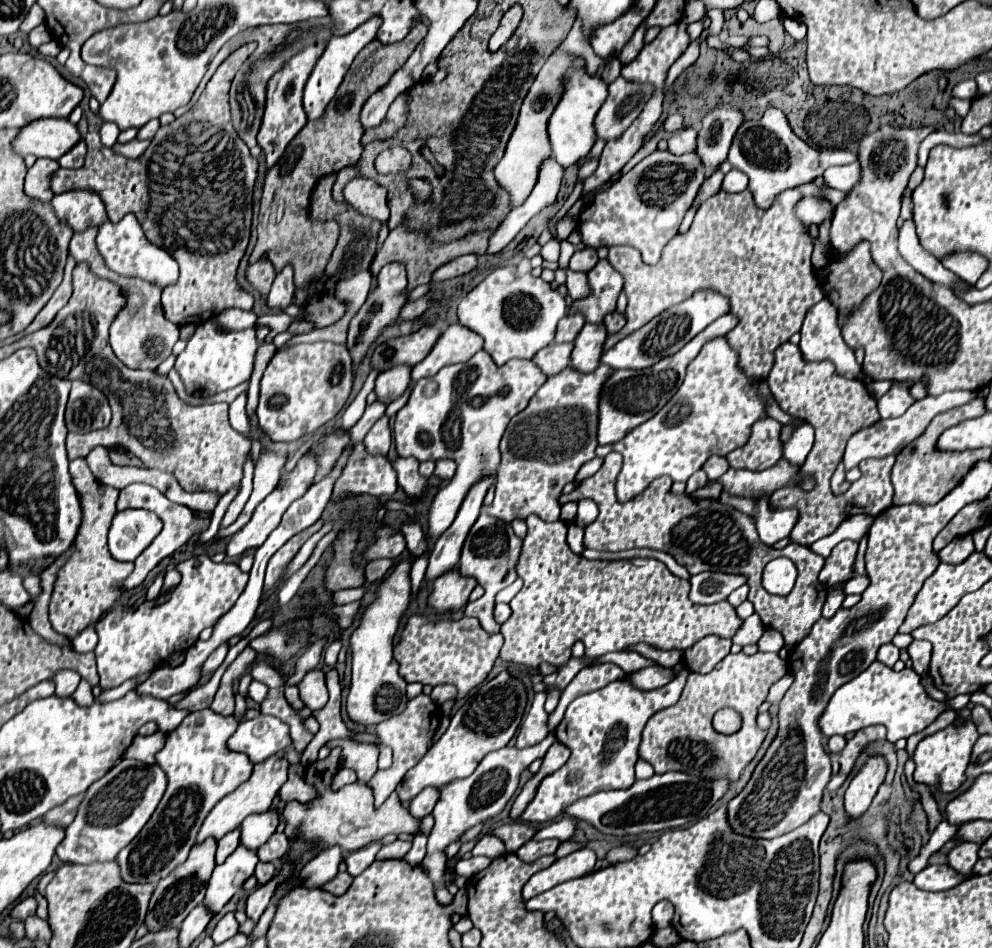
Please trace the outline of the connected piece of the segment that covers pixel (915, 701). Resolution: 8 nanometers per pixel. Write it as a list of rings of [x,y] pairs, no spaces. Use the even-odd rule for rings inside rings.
[[[874,660],[860,676],[856,676],[854,680],[850,680],[834,692],[828,708],[820,718],[820,728],[826,736],[834,736],[856,732],[872,724],[884,724],[888,728],[888,740],[894,744],[900,738],[908,738],[916,732],[922,732],[944,710],[946,704],[928,696],[922,684],[922,676],[918,678],[918,674],[912,668],[896,672]]]

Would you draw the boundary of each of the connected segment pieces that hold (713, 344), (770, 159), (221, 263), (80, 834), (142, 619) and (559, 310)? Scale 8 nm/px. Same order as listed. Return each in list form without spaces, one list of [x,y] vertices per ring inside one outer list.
[[[724,336],[704,344],[700,354],[690,362],[684,384],[654,418],[628,432],[620,442],[596,448],[598,458],[610,452],[624,456],[616,482],[618,500],[632,500],[644,492],[654,478],[664,474],[674,482],[686,482],[712,454],[726,456],[730,450],[740,448],[748,440],[752,424],[766,416],[756,392],[758,380],[740,372],[738,356]]]
[[[766,110],[764,118],[758,122],[744,122],[738,128],[728,152],[728,162],[732,168],[748,176],[748,190],[760,208],[768,208],[774,202],[774,196],[782,190],[796,188],[798,184],[812,182],[814,178],[822,176],[828,166],[850,164],[857,159],[858,155],[849,150],[818,150],[800,140],[790,128],[786,114],[780,110]]]
[[[248,42],[234,50],[214,72],[210,82],[206,84],[198,102],[180,118],[176,118],[168,126],[160,126],[154,140],[146,148],[146,152],[136,158],[124,158],[116,154],[112,148],[100,142],[98,132],[86,134],[87,153],[82,168],[58,168],[50,176],[50,186],[54,194],[62,194],[68,190],[92,190],[96,192],[108,210],[110,222],[118,222],[124,214],[134,212],[146,238],[170,252],[170,256],[180,266],[180,280],[162,292],[164,314],[170,322],[182,324],[200,324],[210,316],[222,312],[224,308],[240,308],[250,310],[254,304],[252,294],[240,290],[236,284],[236,268],[246,252],[250,238],[250,218],[252,218],[252,188],[258,172],[258,160],[250,156],[248,146],[238,138],[230,122],[230,106],[228,106],[228,90],[234,74],[244,64],[244,60],[254,52],[256,42]]]
[[[122,758],[110,768],[106,776],[96,780],[84,794],[74,822],[66,828],[64,840],[58,844],[56,854],[62,862],[108,862],[130,844],[144,828],[152,812],[156,810],[166,790],[166,774],[158,764],[142,764],[138,760]]]
[[[198,554],[176,564],[182,574],[182,582],[172,594],[162,594],[152,602],[140,604],[134,612],[130,608],[110,610],[96,622],[98,646],[94,648],[98,662],[98,676],[102,690],[116,688],[122,682],[156,670],[166,662],[172,652],[184,652],[196,644],[198,634],[214,626],[216,620],[226,614],[248,582],[248,574],[234,562],[216,564],[208,554]]]
[[[504,266],[486,276],[474,290],[470,290],[464,300],[458,304],[458,320],[470,330],[478,332],[484,338],[484,350],[494,358],[498,366],[506,364],[512,358],[532,358],[540,348],[548,346],[554,340],[556,324],[566,314],[566,302],[556,292],[556,288],[542,278],[534,278],[530,272],[522,272],[518,266]]]

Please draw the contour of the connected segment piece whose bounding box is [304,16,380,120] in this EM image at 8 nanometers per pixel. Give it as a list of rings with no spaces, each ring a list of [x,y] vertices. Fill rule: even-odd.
[[[372,16],[370,20],[366,20],[364,24],[360,24],[360,28],[354,28],[352,32],[344,34],[344,36],[334,36],[332,40],[328,40],[322,56],[316,60],[306,86],[304,86],[304,110],[308,114],[308,120],[318,120],[320,116],[324,116],[324,108],[328,106],[328,102],[334,98],[338,86],[342,84],[344,74],[348,72],[352,60],[356,58],[356,54],[376,38],[376,32],[380,28],[380,16]]]

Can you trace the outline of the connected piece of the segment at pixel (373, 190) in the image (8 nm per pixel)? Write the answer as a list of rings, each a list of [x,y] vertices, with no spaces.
[[[357,176],[345,186],[343,194],[346,201],[356,206],[364,216],[372,216],[382,224],[388,220],[386,188],[378,186],[374,180]]]

